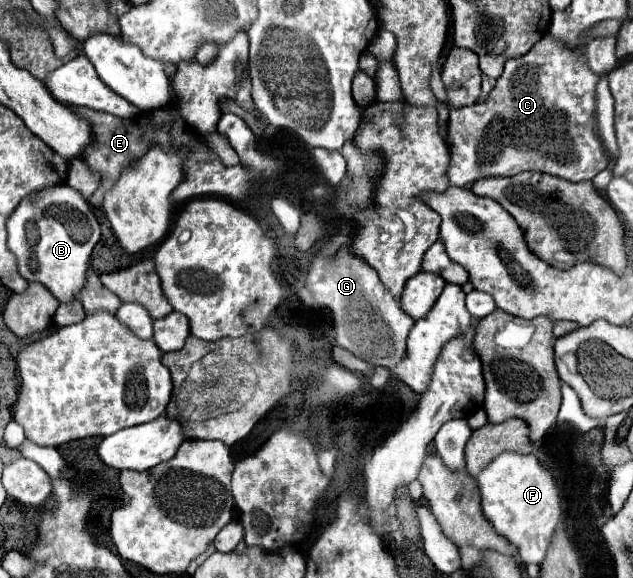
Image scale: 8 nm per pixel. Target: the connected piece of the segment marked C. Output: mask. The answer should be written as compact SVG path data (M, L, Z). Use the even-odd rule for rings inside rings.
M544 35L526 55L506 61L502 75L498 77L494 89L484 103L456 109L448 105L446 89L441 79L442 66L452 47L448 45L443 49L432 72L432 93L440 103L448 107L448 149L452 157L448 167L450 185L470 187L470 183L482 177L512 177L522 171L538 171L568 181L584 181L606 169L608 155L602 149L602 141L596 133L594 123L594 89L600 77L592 73L592 69L584 61L584 55L578 53L578 49L568 49L568 45L564 45L562 41Z

